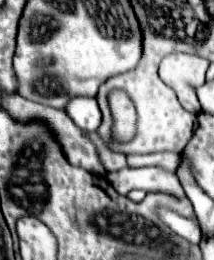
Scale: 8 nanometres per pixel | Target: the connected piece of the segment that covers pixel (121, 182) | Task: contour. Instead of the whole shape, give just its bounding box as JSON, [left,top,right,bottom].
[108,167,184,197]

